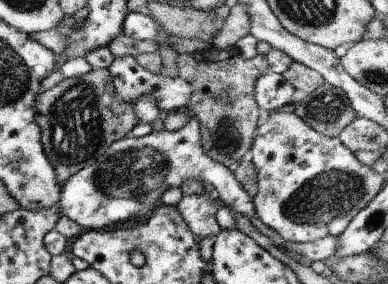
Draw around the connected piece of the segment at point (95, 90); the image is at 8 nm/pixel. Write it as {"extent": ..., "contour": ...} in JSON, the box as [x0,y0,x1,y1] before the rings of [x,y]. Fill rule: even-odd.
{"extent":[34,69,137,184],"contour":[[[107,69],[64,78],[52,88],[40,92],[34,107],[34,121],[41,133],[43,154],[60,184],[84,166],[89,166],[110,144],[128,136],[137,124],[132,104],[115,98]]]}

